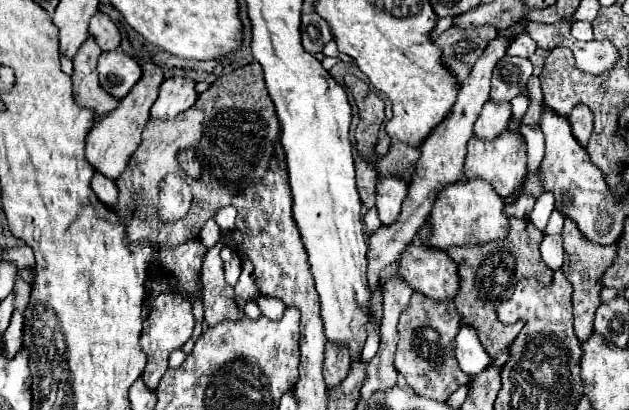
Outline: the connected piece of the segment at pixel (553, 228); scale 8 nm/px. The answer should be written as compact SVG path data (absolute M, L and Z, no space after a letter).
M554 210L544 234L560 234L562 232L562 224L564 224L564 216L560 216L560 210Z

